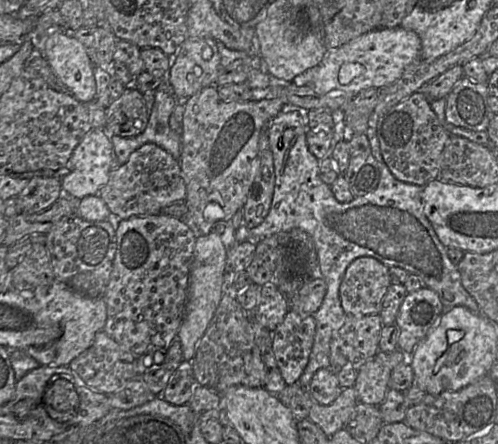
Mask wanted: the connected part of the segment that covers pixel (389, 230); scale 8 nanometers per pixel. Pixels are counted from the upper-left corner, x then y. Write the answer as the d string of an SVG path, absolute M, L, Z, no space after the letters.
M285 108L271 120L268 139L275 171L271 207L259 226L251 229L245 225L239 227L235 240L238 243L259 241L300 229L313 241L318 256L319 276L324 279L327 291L320 308L313 314L316 324L314 343L308 363L299 379L300 386L308 392L313 375L321 368L331 367L331 338L346 319L339 297L340 284L348 266L359 257L370 256L388 268L400 267L408 274L419 276L423 287L436 292L445 309L463 306L480 314L480 308L463 287L458 267L449 259L447 247L440 242L424 214L421 197L423 187L396 179L386 165L380 150L376 124L369 126L365 135L380 169L380 181L374 191L355 197L349 203L338 202L330 186L321 180L320 161L309 151L306 134L304 119L297 108Z

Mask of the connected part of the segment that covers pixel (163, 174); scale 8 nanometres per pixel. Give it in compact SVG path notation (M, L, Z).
M147 143L135 150L125 164L111 170L107 184L98 195L115 219L124 220L157 215L166 206L185 201L186 186L179 161L156 144Z

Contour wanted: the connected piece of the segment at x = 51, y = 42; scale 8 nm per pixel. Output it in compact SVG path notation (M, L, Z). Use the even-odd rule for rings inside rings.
M53 32L45 38L28 36L35 47L36 54L42 54L55 75L69 89L71 94L81 103L93 101L97 92L94 65L90 50L79 42L73 33Z

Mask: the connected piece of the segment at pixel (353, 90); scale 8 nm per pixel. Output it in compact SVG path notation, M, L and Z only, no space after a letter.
M380 27L327 51L311 87L320 95L344 93L353 98L366 89L381 89L396 81L409 65L421 60L420 53L421 39L414 31Z

